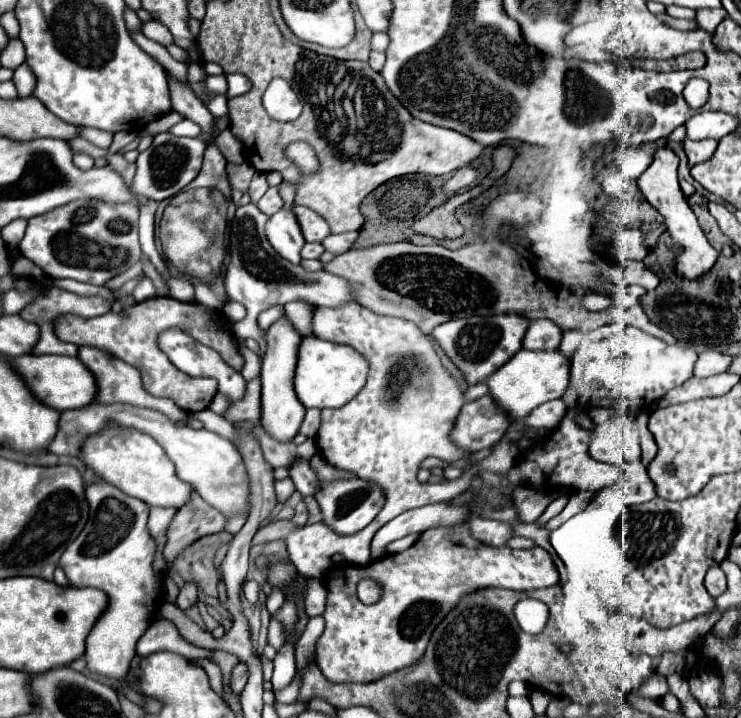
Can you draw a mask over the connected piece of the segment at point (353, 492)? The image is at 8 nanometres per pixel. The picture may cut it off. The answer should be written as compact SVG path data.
M360 477L334 479L328 483L322 483L320 491L316 491L314 497L322 509L324 523L340 535L352 535L352 533L364 529L380 513L380 509L384 507L384 501L386 501L384 491L378 483L370 483Z

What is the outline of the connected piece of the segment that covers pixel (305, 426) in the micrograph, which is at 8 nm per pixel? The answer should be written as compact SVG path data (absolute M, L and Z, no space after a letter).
M306 409L306 417L302 421L300 433L312 439L312 437L316 437L318 427L320 427L320 409Z

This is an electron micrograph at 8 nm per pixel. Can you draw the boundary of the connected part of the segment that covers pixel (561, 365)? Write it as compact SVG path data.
M520 349L506 365L502 365L496 373L488 377L488 387L490 395L494 401L510 413L510 429L522 429L520 419L526 417L532 409L538 405L560 399L568 387L568 377L570 377L570 361L558 351L530 351L530 349Z

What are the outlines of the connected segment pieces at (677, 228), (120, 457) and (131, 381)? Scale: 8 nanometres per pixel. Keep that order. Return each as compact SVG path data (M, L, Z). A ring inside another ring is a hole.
M660 147L654 153L652 165L640 175L638 189L642 191L642 195L646 197L646 201L654 209L658 209L658 213L662 217L666 217L666 229L670 231L670 235L674 239L674 245L678 249L676 273L680 273L680 277L686 277L686 279L696 279L696 277L700 277L702 273L706 273L716 263L718 253L708 243L706 235L702 233L698 221L696 221L696 215L692 213L692 209L686 203L686 197L684 197L684 193L680 189L680 183L678 183L678 165L680 165L678 155L670 147Z
M108 429L108 433L100 433L100 437L92 437L88 445L84 445L82 459L90 465L98 477L116 485L130 497L136 497L150 507L174 507L182 509L192 499L192 485L178 479L172 461L164 453L164 449L148 435L134 429Z
M82 345L78 349L78 357L94 373L94 377L98 381L96 403L130 403L130 405L136 405L136 407L148 407L148 409L156 409L156 411L164 413L172 421L180 421L180 419L188 417L188 413L184 409L180 409L172 399L156 399L150 393L146 393L144 387L142 387L142 381L138 377L138 369L124 363L122 359L118 359L118 357L106 353L106 351L100 351L96 347L90 347L90 345Z

